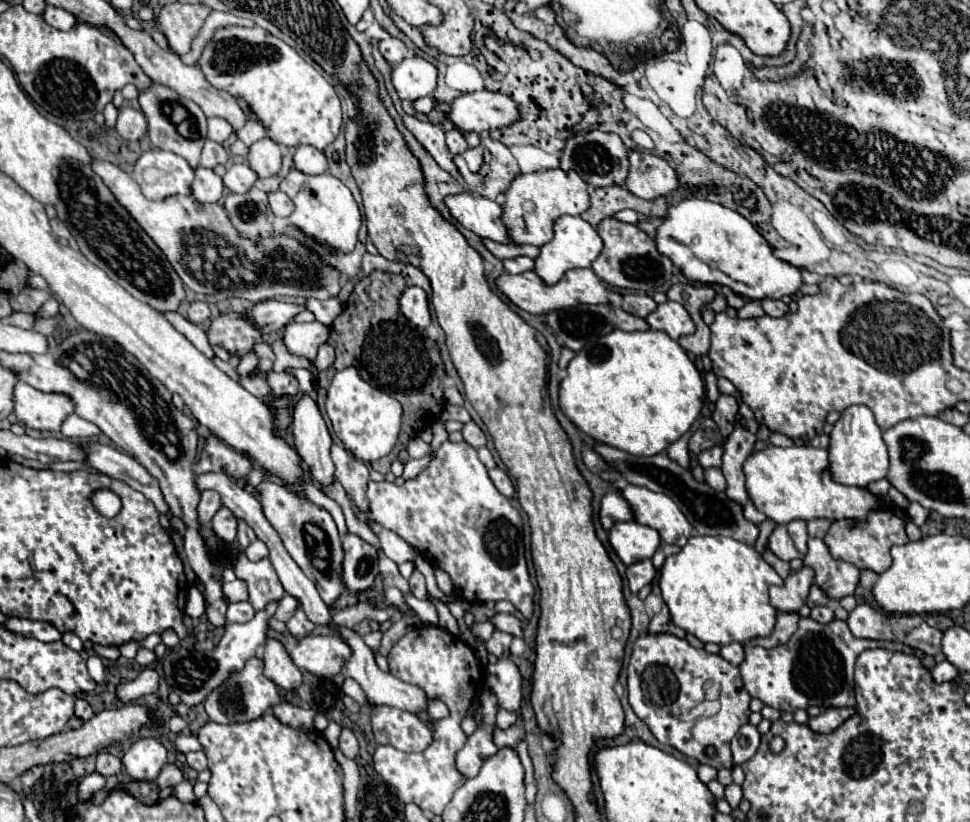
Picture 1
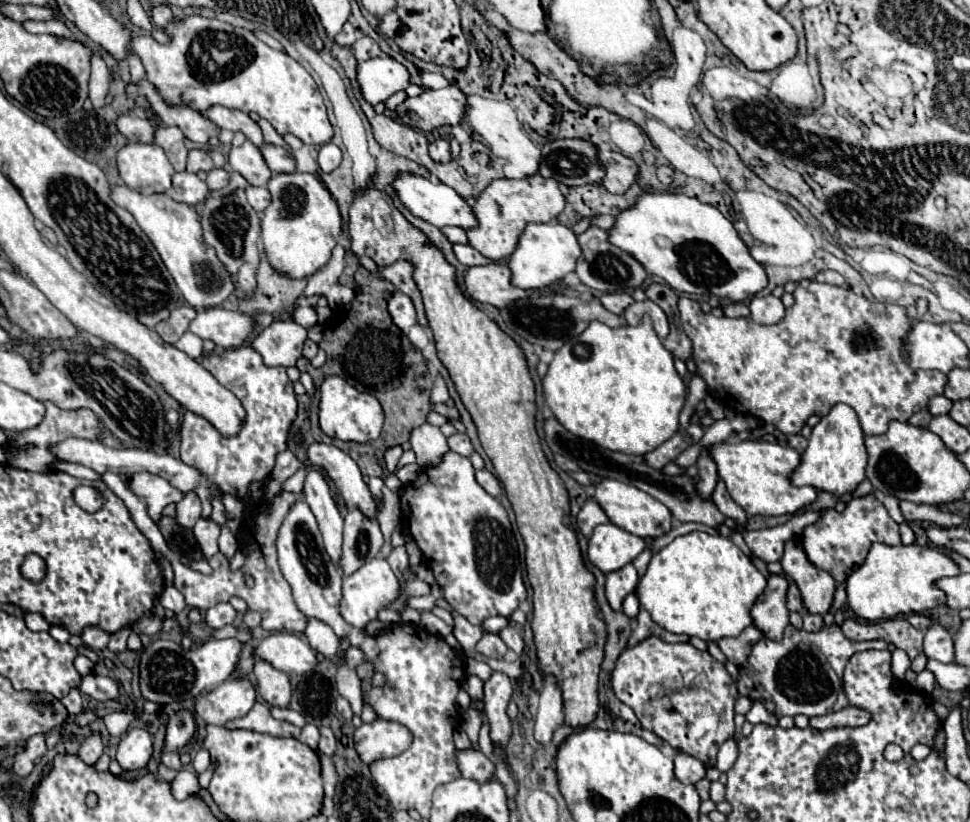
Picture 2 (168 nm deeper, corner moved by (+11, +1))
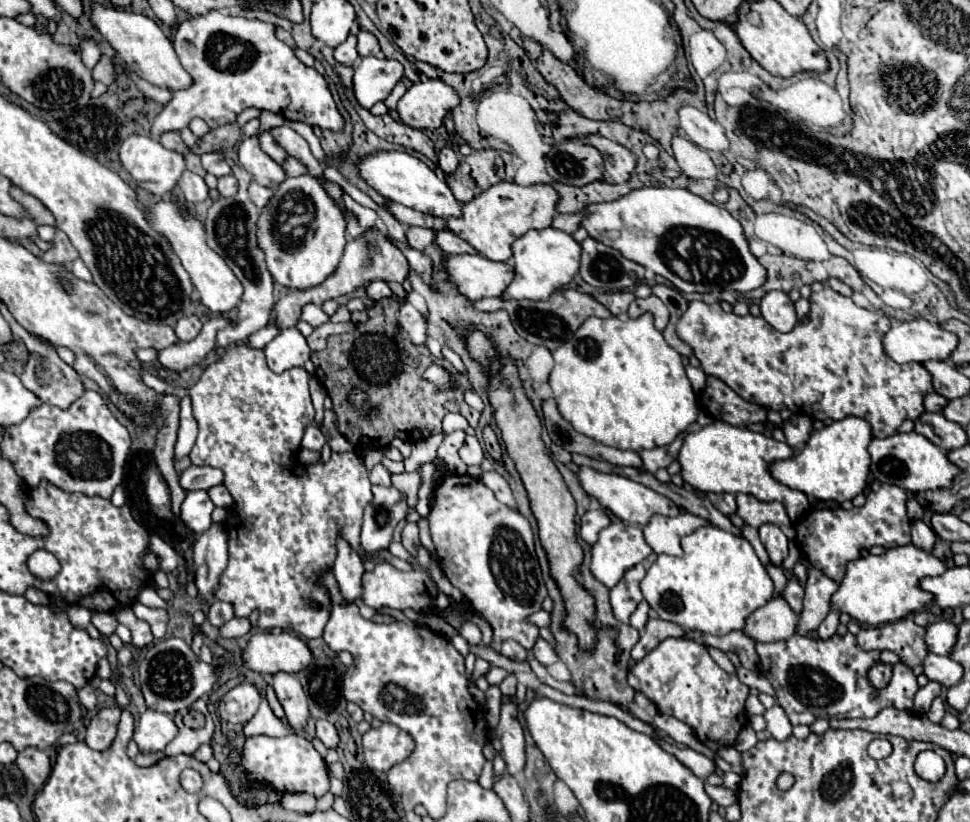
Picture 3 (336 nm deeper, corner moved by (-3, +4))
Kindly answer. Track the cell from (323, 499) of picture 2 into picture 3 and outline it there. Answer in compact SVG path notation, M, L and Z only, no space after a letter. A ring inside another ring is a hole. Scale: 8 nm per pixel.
M339 538L337 558L335 558L335 564L333 564L333 574L335 574L339 594L341 594L345 604L353 604L353 602L361 600L363 572L365 572L363 570L363 560L359 558L359 554L355 554L355 550L343 538Z

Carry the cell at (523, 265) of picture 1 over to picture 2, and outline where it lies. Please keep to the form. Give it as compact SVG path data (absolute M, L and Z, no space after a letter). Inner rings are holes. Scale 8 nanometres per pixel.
M453 245L453 251L457 255L457 259L467 265L467 267L473 267L473 265L485 265L485 263L503 263L503 261L493 261L493 259L485 259L485 255L481 255L477 249L469 247L469 245Z

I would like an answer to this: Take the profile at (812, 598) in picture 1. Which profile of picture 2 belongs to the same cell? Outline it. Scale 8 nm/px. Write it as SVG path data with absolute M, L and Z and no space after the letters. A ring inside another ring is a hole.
M793 581L789 583L787 607L789 607L789 611L797 611L797 613L803 613L805 611L805 605L803 605L803 599L801 599L801 593L799 593L799 587Z

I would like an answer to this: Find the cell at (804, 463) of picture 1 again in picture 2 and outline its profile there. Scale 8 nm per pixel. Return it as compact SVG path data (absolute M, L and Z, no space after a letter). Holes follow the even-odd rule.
M739 441L713 445L711 453L717 463L717 473L725 481L729 495L749 515L791 515L813 505L821 493L815 487L795 487L791 483L793 471L801 465L801 453L793 451L793 447L789 445L767 441Z

